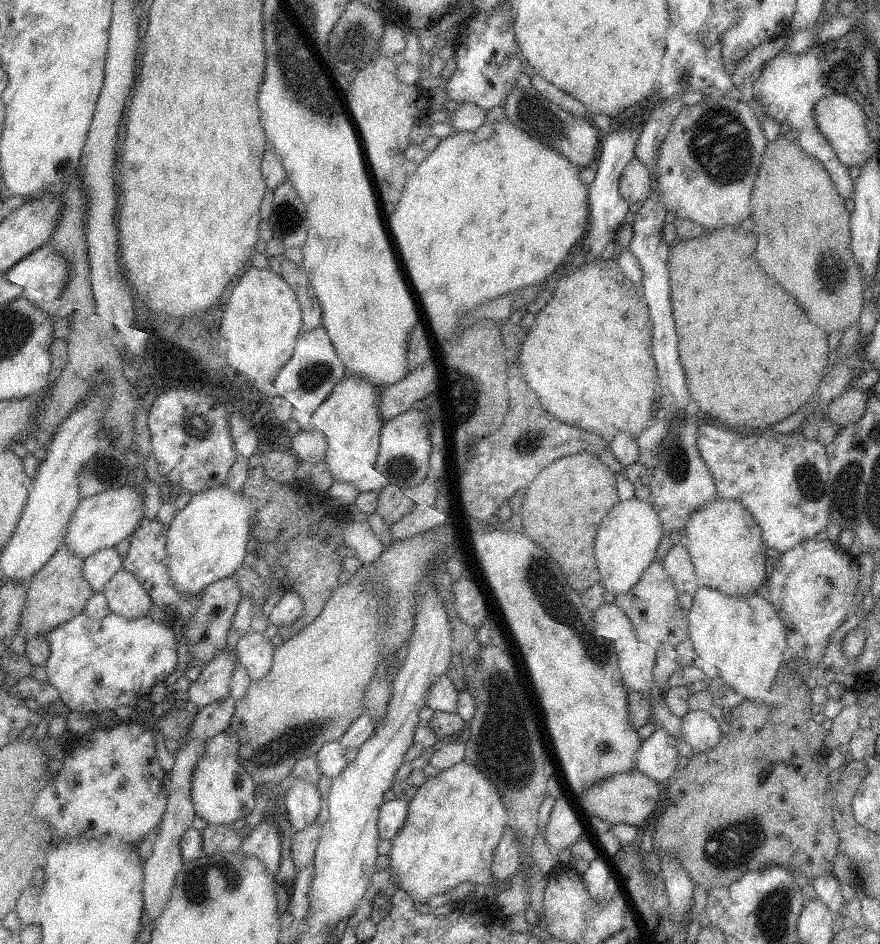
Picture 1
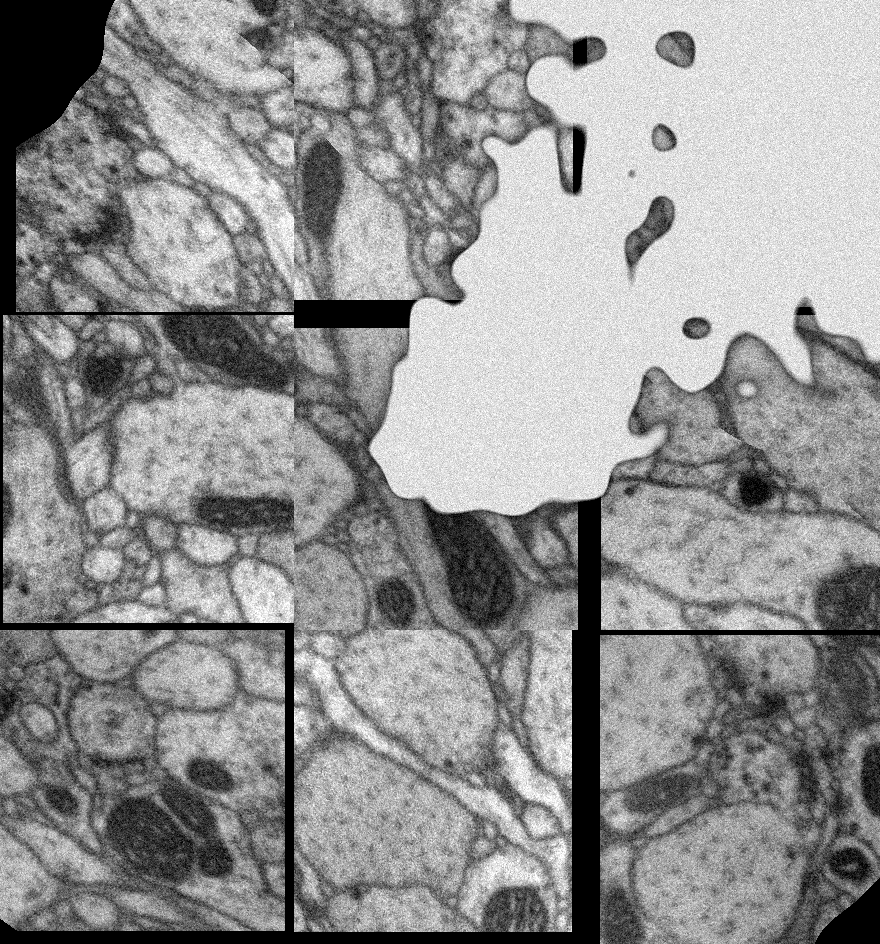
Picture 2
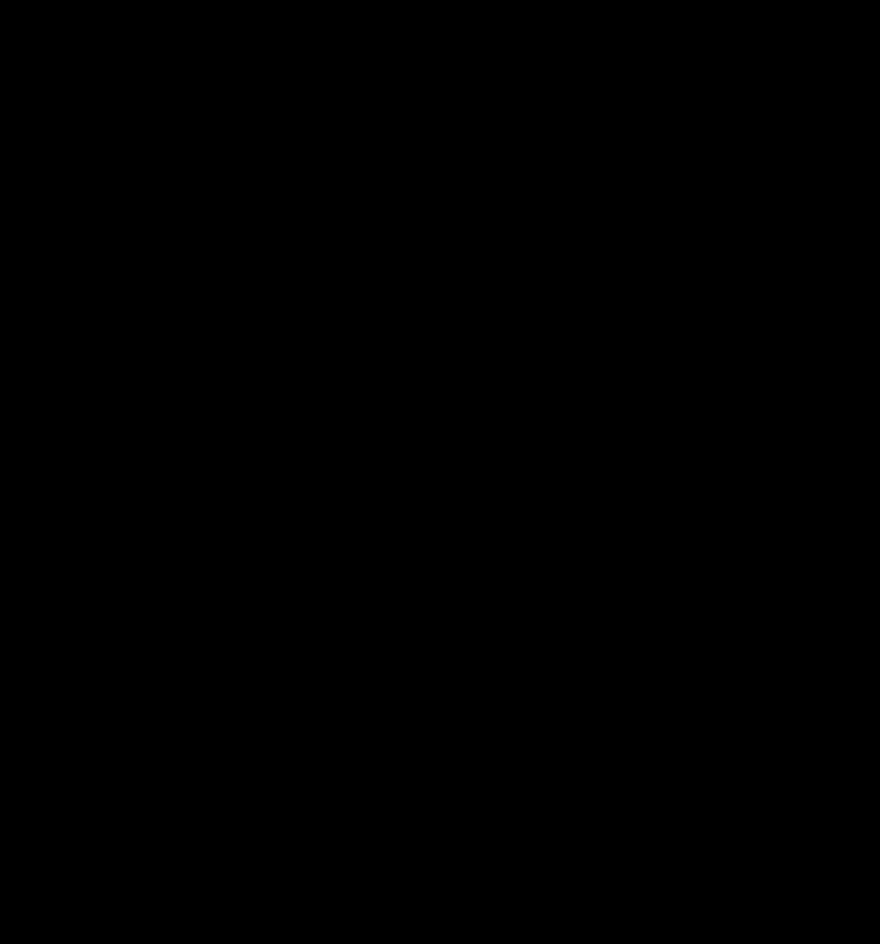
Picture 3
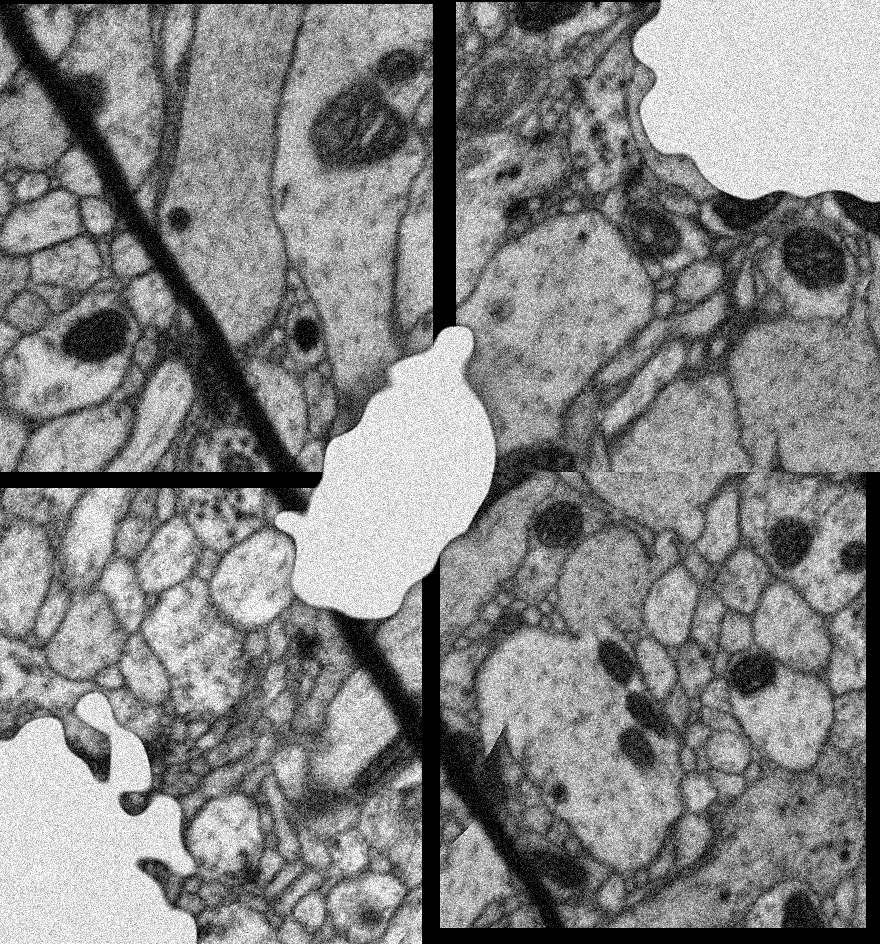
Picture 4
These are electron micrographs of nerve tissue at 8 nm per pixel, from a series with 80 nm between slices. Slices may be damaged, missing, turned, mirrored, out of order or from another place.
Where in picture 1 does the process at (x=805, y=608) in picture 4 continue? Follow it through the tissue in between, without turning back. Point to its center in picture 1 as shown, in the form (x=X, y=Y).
(x=726, y=548)

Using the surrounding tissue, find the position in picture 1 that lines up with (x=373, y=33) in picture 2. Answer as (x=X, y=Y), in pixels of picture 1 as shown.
(x=162, y=748)

